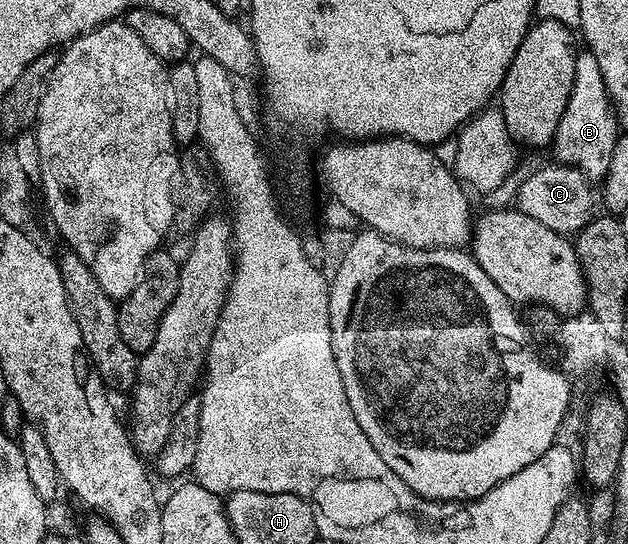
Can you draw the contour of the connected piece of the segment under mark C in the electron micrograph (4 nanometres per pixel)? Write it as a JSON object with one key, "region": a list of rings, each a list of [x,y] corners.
{"region":[[[552,164],[535,170],[529,178],[526,176],[522,180],[517,188],[516,208],[520,209],[523,215],[531,215],[531,219],[543,223],[543,227],[551,227],[551,231],[576,235],[584,225],[593,220],[593,208],[599,205],[598,194],[597,197],[593,194],[594,182],[572,165]]]}

